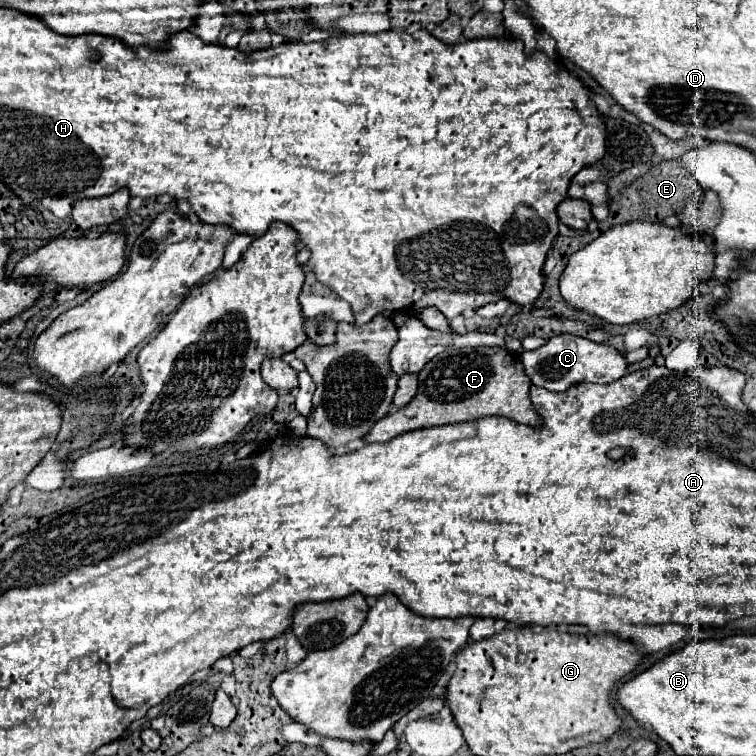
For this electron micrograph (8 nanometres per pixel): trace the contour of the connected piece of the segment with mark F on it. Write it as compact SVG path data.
M493 346L445 350L445 354L437 354L437 358L429 360L421 370L417 396L407 406L377 420L363 440L369 444L389 442L417 428L455 424L483 416L503 416L519 424L539 426L539 416L529 400L529 386L531 382L523 372L521 358L509 350Z

